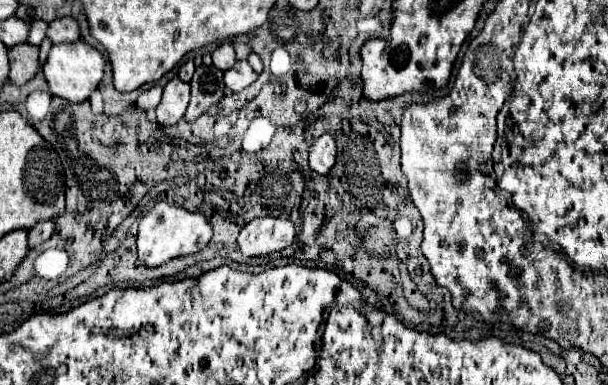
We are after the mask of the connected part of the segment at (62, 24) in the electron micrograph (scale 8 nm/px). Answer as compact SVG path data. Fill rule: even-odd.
M72 16L58 18L50 24L48 38L58 44L58 42L78 42L80 40L80 24Z

